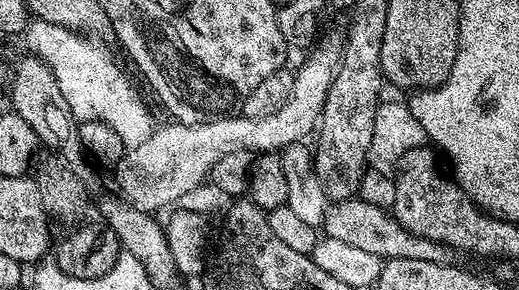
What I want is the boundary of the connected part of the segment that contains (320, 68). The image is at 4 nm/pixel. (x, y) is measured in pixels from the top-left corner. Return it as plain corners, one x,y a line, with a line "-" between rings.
328,38
322,42
300,67
295,67
292,98
286,100
278,112
265,118
225,116
198,124
173,121
172,126
153,129
146,140
131,147
114,167
119,193
139,210
149,209
148,198
152,202
179,203
192,194
211,175
214,164
230,152
282,152
290,144
304,142
307,134
311,135
317,129
332,78
340,65
341,39

